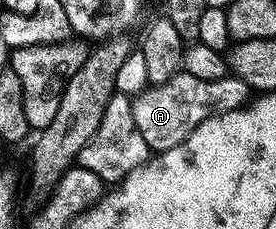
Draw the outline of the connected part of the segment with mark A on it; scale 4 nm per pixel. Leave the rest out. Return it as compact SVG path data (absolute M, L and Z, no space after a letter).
M179 71L163 85L150 85L142 93L133 98L132 119L136 119L136 127L140 135L144 135L144 143L154 153L163 153L188 139L204 119L215 117L218 113L227 113L240 109L251 100L250 86L233 75L224 79L209 81L196 79L196 75L188 75Z

